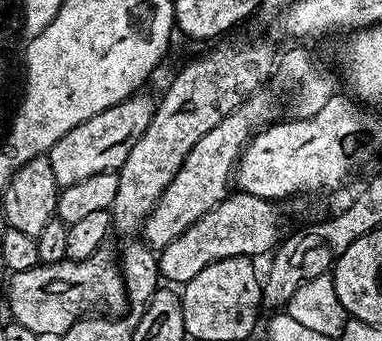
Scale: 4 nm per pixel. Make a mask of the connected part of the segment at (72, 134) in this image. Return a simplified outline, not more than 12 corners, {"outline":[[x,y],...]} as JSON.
{"outline":[[136,93],[45,156],[60,188],[118,172],[155,115]]}

